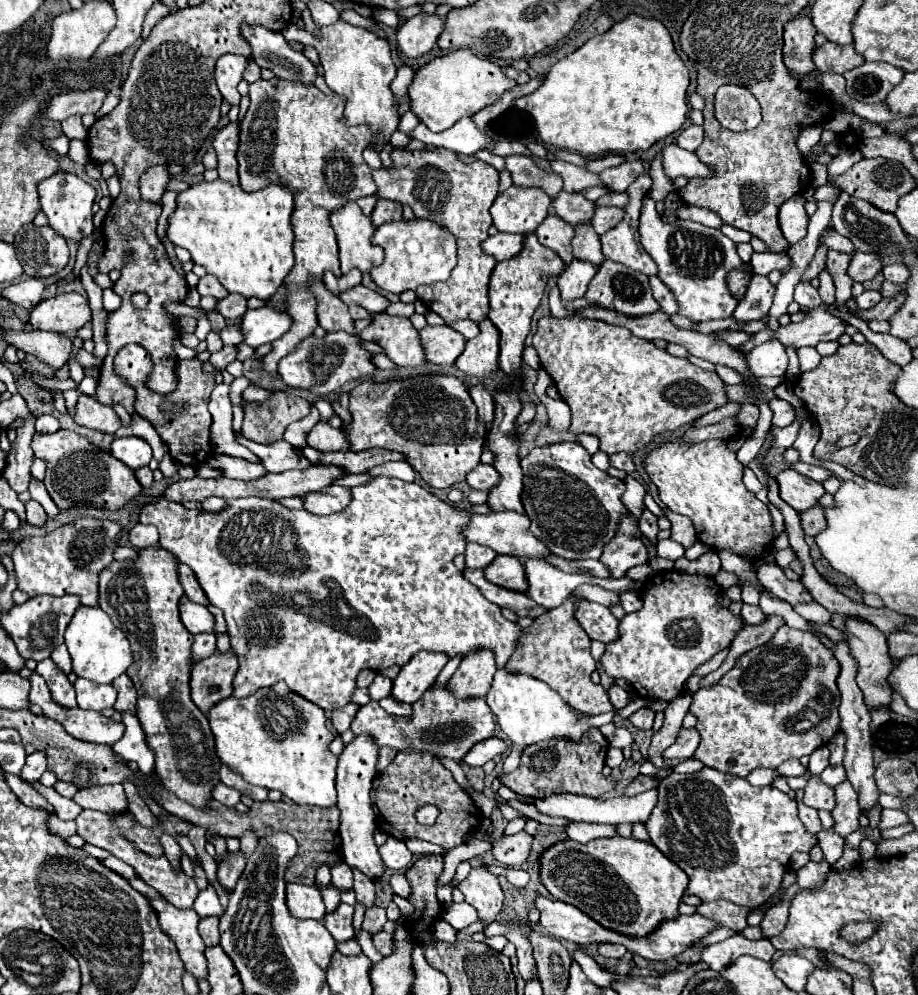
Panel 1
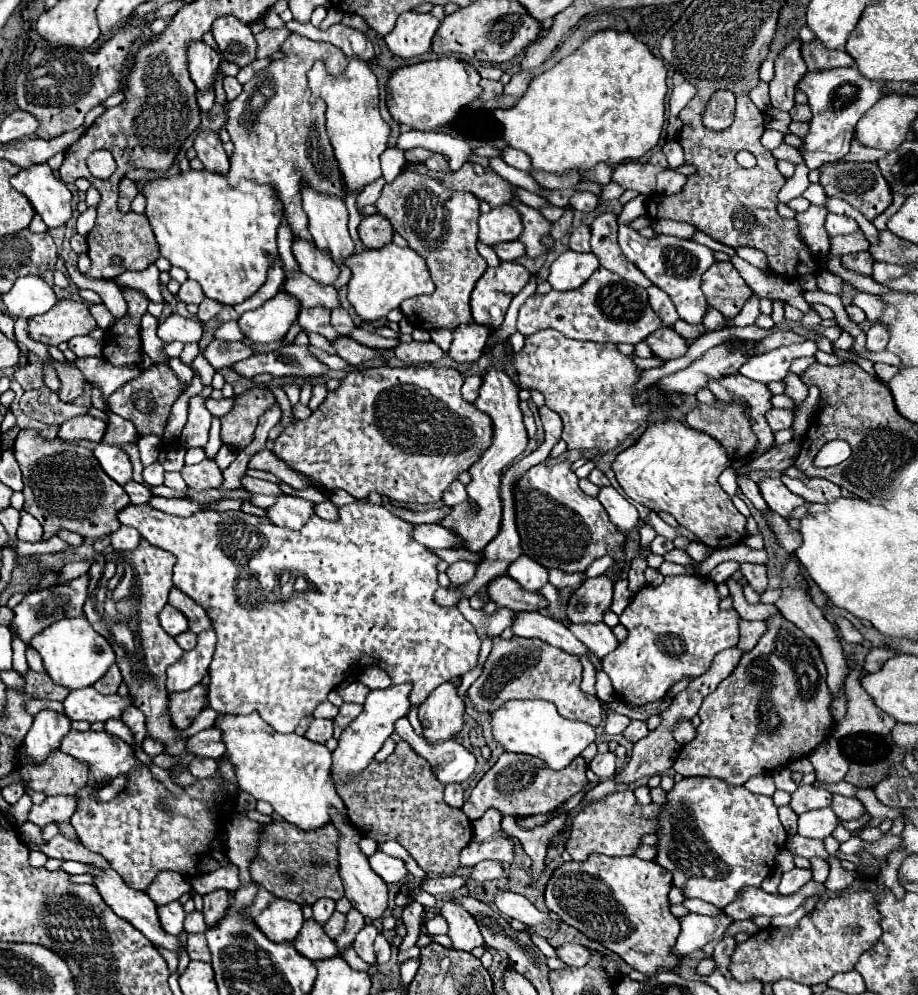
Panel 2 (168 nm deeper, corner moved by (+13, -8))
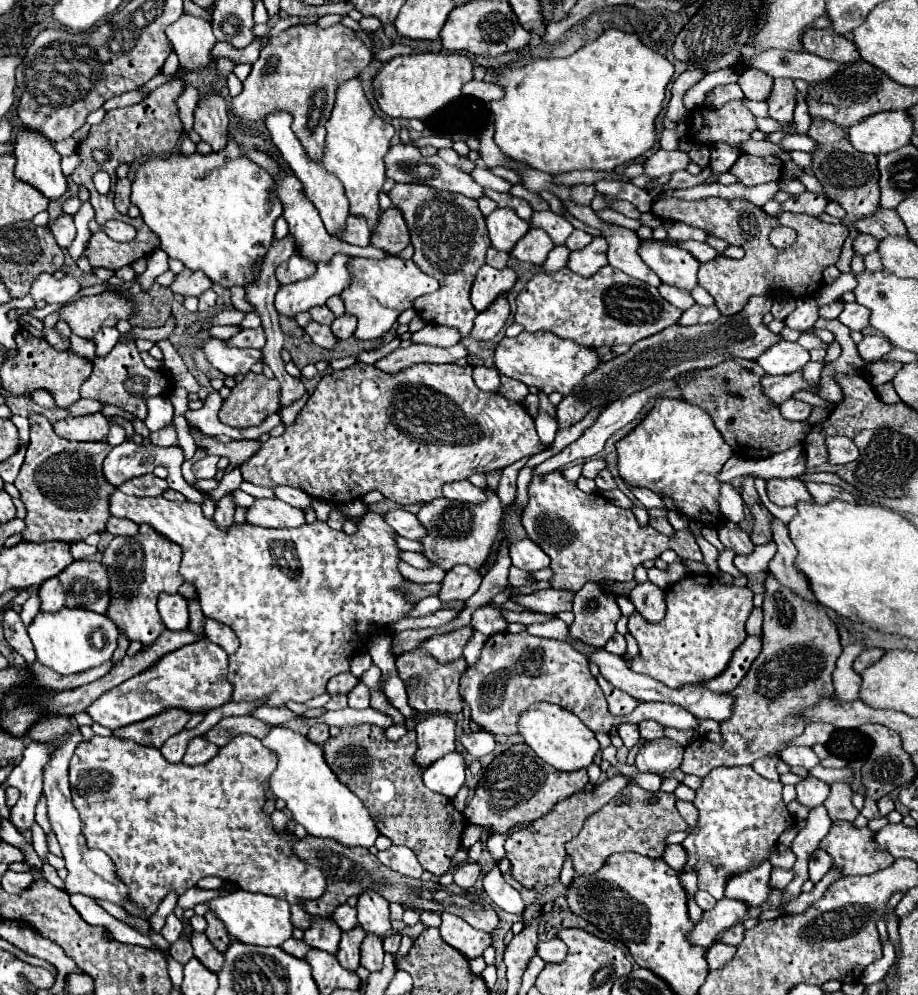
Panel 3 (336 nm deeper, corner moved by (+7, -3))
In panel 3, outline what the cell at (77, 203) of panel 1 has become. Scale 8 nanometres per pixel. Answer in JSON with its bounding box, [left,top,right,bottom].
[14,131,66,199]

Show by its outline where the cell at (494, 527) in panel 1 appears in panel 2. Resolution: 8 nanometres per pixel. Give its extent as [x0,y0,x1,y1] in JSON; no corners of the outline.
[414,524,462,550]

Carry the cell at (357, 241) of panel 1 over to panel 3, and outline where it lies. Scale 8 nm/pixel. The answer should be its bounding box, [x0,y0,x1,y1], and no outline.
[266,111,348,235]

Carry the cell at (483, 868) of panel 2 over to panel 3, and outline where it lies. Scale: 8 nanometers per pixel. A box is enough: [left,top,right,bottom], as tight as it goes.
[454,863,480,891]

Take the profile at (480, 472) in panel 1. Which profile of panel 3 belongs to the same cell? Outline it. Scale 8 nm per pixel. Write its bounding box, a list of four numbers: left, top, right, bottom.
[444,481,486,503]

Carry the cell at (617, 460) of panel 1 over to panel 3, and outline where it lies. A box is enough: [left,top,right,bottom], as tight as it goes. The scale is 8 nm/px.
[594,469,616,491]

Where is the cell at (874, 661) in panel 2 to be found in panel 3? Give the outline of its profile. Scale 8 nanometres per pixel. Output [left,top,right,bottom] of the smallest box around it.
[852,649,884,673]

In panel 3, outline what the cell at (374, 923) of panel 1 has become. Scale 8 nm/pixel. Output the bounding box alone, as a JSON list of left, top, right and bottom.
[360,935,384,973]

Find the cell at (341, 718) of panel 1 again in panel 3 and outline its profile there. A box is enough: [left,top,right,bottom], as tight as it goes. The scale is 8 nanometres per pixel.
[306,725,330,745]

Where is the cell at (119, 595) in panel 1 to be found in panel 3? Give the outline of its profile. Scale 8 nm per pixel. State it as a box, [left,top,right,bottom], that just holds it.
[102,523,184,647]

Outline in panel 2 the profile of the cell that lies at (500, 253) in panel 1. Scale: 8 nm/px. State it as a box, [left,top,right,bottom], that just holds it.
[492,240,526,262]

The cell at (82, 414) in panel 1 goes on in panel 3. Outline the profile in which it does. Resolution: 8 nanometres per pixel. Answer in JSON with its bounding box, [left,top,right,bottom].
[54,413,108,441]

